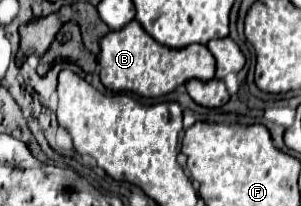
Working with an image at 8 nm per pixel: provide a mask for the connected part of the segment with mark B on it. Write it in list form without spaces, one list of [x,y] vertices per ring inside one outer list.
[[[131,20],[121,30],[113,30],[101,40],[99,52],[101,82],[113,92],[133,92],[145,98],[155,98],[173,92],[179,84],[197,78],[211,80],[215,76],[215,58],[203,44],[191,44],[183,50],[161,46],[153,40],[137,20]]]

